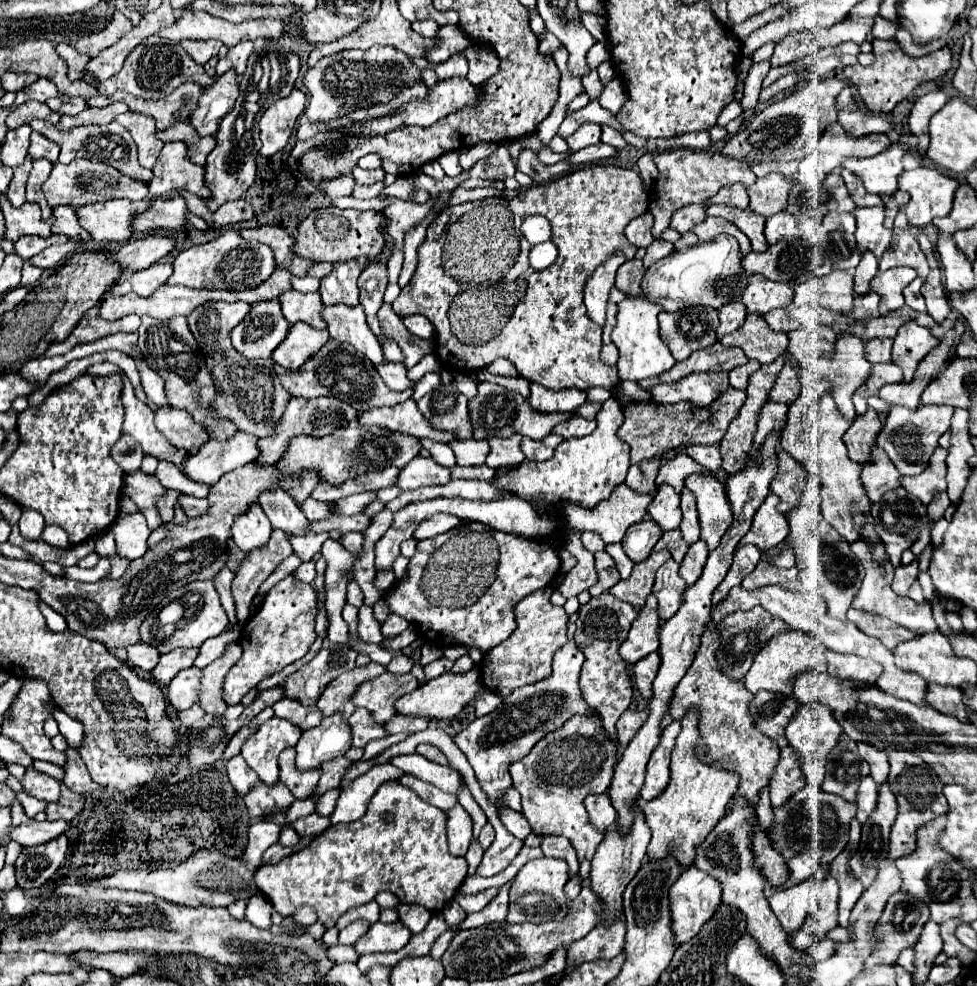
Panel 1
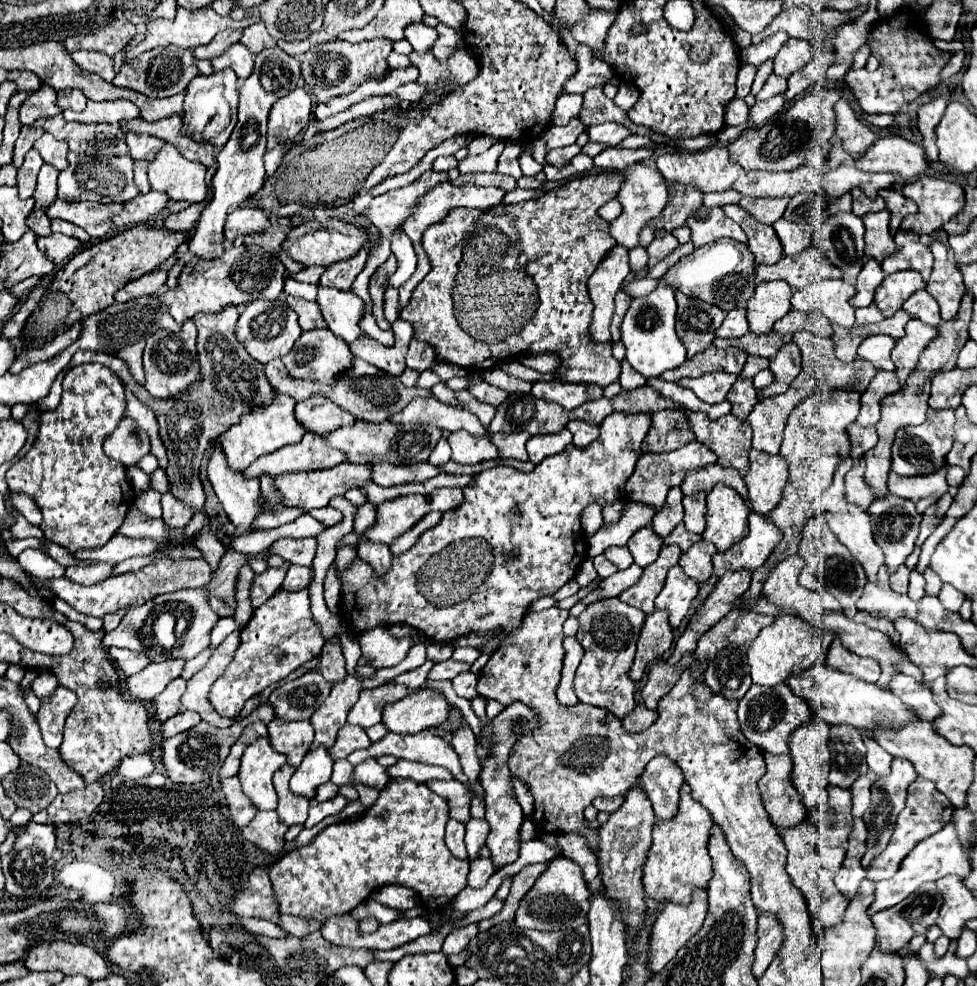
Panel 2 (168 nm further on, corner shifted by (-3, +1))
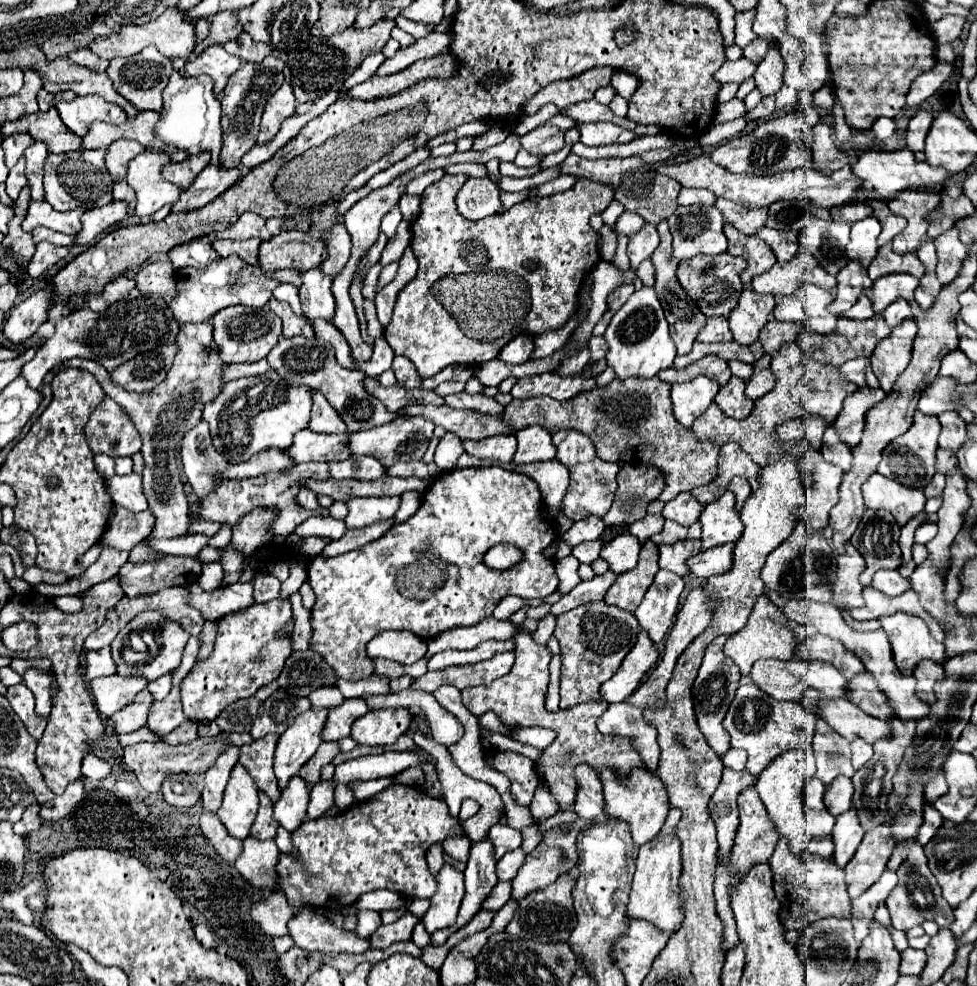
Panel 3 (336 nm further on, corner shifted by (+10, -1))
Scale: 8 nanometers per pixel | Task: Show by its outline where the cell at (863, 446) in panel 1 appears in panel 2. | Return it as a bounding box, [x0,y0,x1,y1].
[848,423,878,455]

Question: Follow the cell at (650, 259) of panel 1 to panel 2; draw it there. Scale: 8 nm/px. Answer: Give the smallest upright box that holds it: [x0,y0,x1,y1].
[646,233,678,267]

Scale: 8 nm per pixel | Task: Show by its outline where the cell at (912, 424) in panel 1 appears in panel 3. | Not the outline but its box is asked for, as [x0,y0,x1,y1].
[877,411,941,489]

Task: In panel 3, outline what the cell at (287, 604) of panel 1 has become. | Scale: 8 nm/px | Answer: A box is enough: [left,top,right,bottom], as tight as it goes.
[181,599,291,723]

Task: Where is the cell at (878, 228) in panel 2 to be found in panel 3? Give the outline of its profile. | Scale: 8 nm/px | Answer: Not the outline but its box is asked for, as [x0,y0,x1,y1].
[847,217,881,267]

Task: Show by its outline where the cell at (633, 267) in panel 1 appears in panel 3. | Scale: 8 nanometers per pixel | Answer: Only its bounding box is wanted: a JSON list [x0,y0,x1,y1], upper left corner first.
[615,211,645,235]

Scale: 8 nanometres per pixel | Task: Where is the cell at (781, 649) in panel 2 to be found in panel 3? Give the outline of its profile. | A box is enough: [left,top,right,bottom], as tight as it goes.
[723,595,797,677]

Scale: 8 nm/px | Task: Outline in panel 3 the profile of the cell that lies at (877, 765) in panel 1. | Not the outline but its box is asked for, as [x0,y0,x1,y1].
[851,739,873,769]

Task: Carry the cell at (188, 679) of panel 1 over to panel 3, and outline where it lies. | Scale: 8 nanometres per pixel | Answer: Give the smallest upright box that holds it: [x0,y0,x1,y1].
[111,689,153,733]

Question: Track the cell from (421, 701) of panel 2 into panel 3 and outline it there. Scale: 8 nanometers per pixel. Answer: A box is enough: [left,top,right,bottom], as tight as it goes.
[351,707,411,745]

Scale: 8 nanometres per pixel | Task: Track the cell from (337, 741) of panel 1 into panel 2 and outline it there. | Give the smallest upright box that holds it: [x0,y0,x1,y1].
[290,749,332,799]

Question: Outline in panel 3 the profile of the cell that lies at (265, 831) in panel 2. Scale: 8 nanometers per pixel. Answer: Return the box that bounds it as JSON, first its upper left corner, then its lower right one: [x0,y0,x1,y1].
[235,837,279,891]

